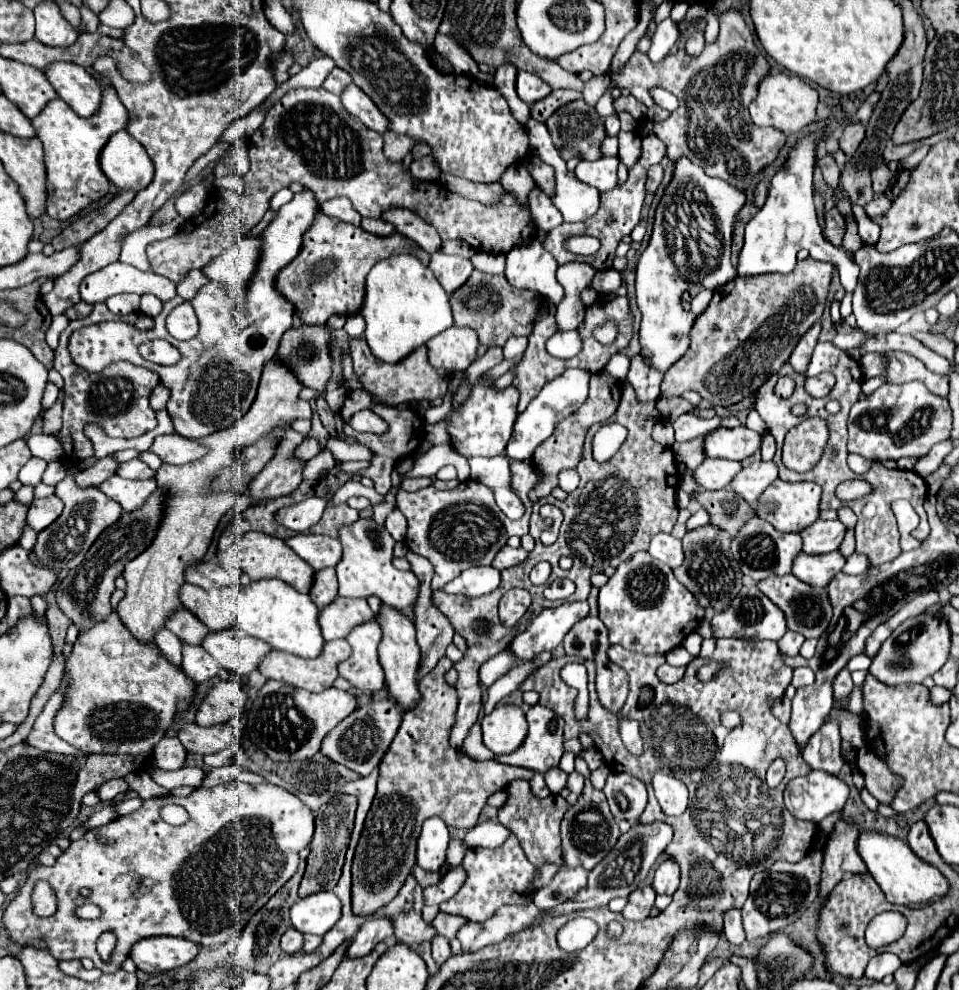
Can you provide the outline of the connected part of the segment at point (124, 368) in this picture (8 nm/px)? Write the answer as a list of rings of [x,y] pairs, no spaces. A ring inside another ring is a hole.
[[[96,303],[94,311],[84,319],[68,321],[66,315],[54,317],[54,321],[48,329],[48,337],[46,337],[50,347],[58,347],[56,349],[56,359],[54,359],[54,369],[64,379],[63,427],[56,437],[62,441],[64,451],[70,451],[70,457],[78,459],[78,461],[88,459],[94,453],[92,451],[92,441],[84,435],[84,425],[88,425],[88,423],[100,425],[110,437],[138,437],[138,435],[142,435],[142,433],[156,427],[156,415],[154,415],[154,409],[150,407],[150,393],[160,383],[158,373],[154,373],[150,369],[144,369],[144,367],[136,367],[132,363],[124,363],[124,361],[122,363],[112,363],[110,367],[102,369],[102,373],[88,373],[88,371],[82,371],[82,367],[78,367],[72,361],[70,351],[68,351],[70,335],[76,329],[84,327],[84,325],[96,325],[96,323],[102,323],[102,321],[124,321],[124,323],[134,325],[140,331],[148,331],[148,329],[154,327],[154,319],[144,315],[144,313],[114,315],[106,307],[106,303]],[[94,411],[100,411],[100,415]]]

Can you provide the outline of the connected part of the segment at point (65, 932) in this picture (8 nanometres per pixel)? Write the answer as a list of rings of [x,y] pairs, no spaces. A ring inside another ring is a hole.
[[[230,781],[230,783],[224,783],[224,785],[218,785],[214,789],[208,789],[208,787],[198,787],[194,789],[188,797],[174,797],[174,795],[166,795],[166,797],[158,797],[158,799],[148,799],[148,801],[142,801],[142,807],[136,809],[134,813],[126,815],[126,817],[120,817],[120,819],[114,819],[110,821],[108,825],[102,825],[102,827],[96,827],[88,833],[82,835],[82,839],[78,841],[72,841],[70,847],[56,859],[56,865],[52,867],[46,867],[46,865],[38,865],[36,869],[32,869],[28,873],[28,879],[24,883],[24,887],[18,891],[18,895],[12,899],[12,903],[8,905],[8,909],[4,911],[4,925],[10,933],[10,939],[20,943],[20,945],[26,945],[26,943],[32,943],[32,945],[46,945],[50,949],[50,953],[58,959],[58,961],[66,961],[66,959],[84,959],[84,957],[90,957],[94,961],[94,967],[104,971],[104,973],[114,973],[122,967],[122,963],[128,959],[130,955],[130,949],[134,943],[138,943],[138,939],[148,939],[148,937],[158,937],[158,935],[172,935],[172,937],[184,937],[188,941],[194,941],[198,945],[218,945],[218,943],[226,943],[230,937],[238,935],[238,931],[242,931],[242,927],[246,927],[246,923],[250,921],[250,917],[268,903],[268,899],[296,873],[298,869],[298,851],[304,849],[310,839],[314,835],[314,813],[296,797],[292,795],[290,791],[278,787],[278,785],[272,785],[272,783],[262,783],[262,785],[246,785],[246,783],[240,783],[240,781]],[[168,803],[176,803],[176,805],[182,805],[190,819],[188,823],[184,823],[182,827],[172,827],[168,823],[162,821],[160,817],[160,809]],[[96,835],[104,835],[108,837],[108,845],[100,845],[96,841]],[[38,879],[44,879],[48,881],[54,891],[56,891],[56,897],[58,897],[58,911],[48,917],[48,919],[40,919],[32,913],[32,887]],[[82,887],[88,887],[90,889],[90,895],[88,897],[82,897],[80,895],[80,889]],[[84,903],[94,903],[100,907],[102,915],[98,919],[92,919],[92,921],[82,921],[82,919],[76,919],[74,917],[74,909],[84,905]],[[106,931],[112,931],[116,935],[116,947],[112,951],[112,961],[110,963],[102,963],[100,961],[100,955],[96,951],[96,941],[102,933]]]

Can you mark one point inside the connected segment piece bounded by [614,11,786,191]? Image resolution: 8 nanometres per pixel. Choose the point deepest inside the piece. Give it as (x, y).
(714, 89)

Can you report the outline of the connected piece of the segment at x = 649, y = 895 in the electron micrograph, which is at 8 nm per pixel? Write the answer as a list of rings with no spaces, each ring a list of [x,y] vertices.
[[[644,885],[628,897],[628,905],[622,911],[622,915],[630,921],[642,921],[650,915],[650,909],[654,907],[654,899],[656,899],[654,889],[650,885]]]

